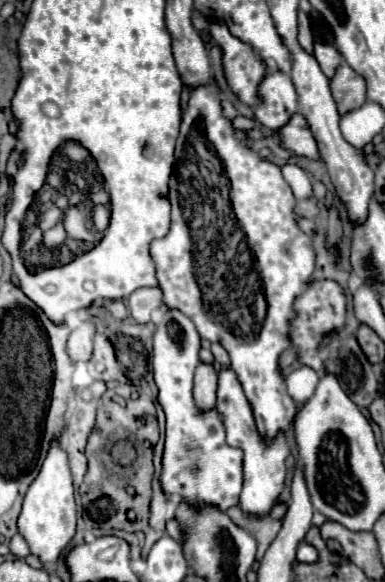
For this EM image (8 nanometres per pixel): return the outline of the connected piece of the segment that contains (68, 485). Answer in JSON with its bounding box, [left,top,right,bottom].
[18,434,76,564]

